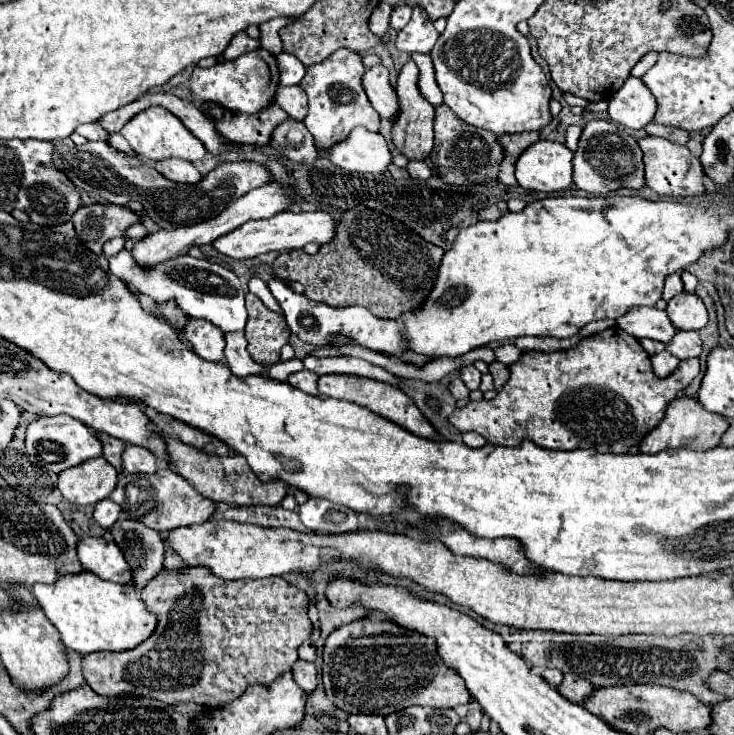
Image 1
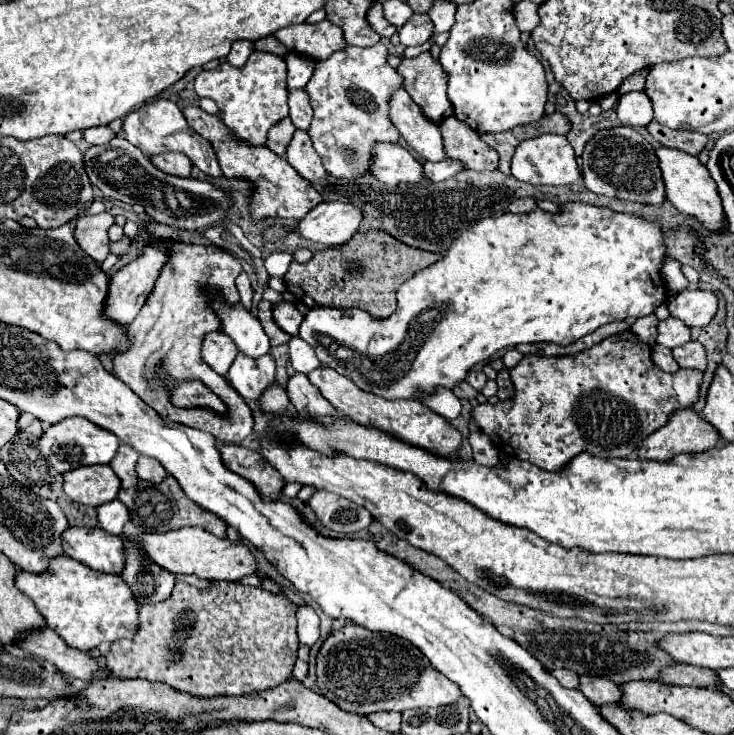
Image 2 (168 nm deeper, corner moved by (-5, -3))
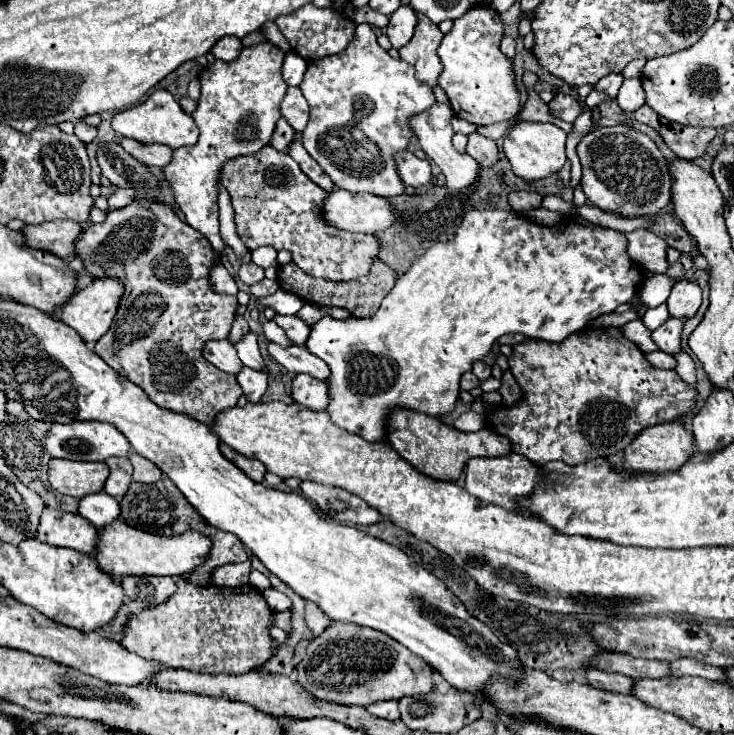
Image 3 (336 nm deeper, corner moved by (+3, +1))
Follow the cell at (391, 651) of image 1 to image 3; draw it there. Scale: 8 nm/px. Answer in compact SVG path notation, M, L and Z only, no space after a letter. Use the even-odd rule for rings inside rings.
M332 623L324 633L312 639L306 659L296 667L298 683L318 699L338 705L368 707L376 701L398 701L406 695L416 697L434 689L434 673L426 661L404 649L392 637L364 629L360 625Z

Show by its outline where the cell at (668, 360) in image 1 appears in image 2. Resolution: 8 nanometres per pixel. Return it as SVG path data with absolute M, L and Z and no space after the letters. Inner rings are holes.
M656 345L656 347L652 349L652 361L654 361L654 365L656 365L658 369L662 369L662 371L666 371L666 373L674 373L674 371L680 369L680 367L676 365L676 361L672 361L670 349L666 349L666 347L662 347L662 345Z

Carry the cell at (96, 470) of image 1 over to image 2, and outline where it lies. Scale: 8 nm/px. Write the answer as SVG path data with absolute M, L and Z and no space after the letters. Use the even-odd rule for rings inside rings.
M110 465L82 466L64 473L64 493L90 507L98 507L116 499L120 491L120 479Z

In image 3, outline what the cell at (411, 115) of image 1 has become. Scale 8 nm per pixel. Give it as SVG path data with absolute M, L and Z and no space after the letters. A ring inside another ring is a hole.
M418 13L418 27L414 31L414 37L408 45L400 49L400 59L416 67L416 79L426 83L428 87L438 87L438 77L442 63L438 59L438 45L442 41L442 33L438 25L434 25L428 17Z

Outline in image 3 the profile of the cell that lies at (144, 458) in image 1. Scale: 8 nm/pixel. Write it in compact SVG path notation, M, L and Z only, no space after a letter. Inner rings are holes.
M130 453L130 463L134 467L134 481L140 481L140 483L156 483L160 477L162 477L162 471L150 463L148 459L144 459L142 455L138 453Z

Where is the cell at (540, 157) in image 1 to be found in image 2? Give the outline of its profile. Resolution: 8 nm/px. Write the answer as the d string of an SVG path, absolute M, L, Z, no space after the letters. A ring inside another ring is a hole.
M540 135L522 141L512 157L512 175L530 185L568 185L580 179L574 149L564 135Z

